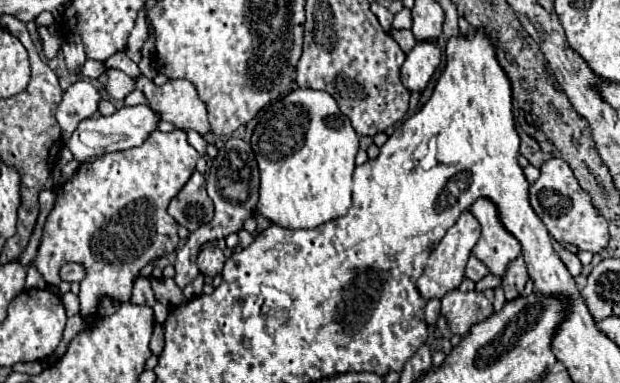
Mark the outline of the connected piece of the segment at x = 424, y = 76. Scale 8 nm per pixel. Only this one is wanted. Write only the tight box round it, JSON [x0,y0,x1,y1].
[402,40,440,92]

